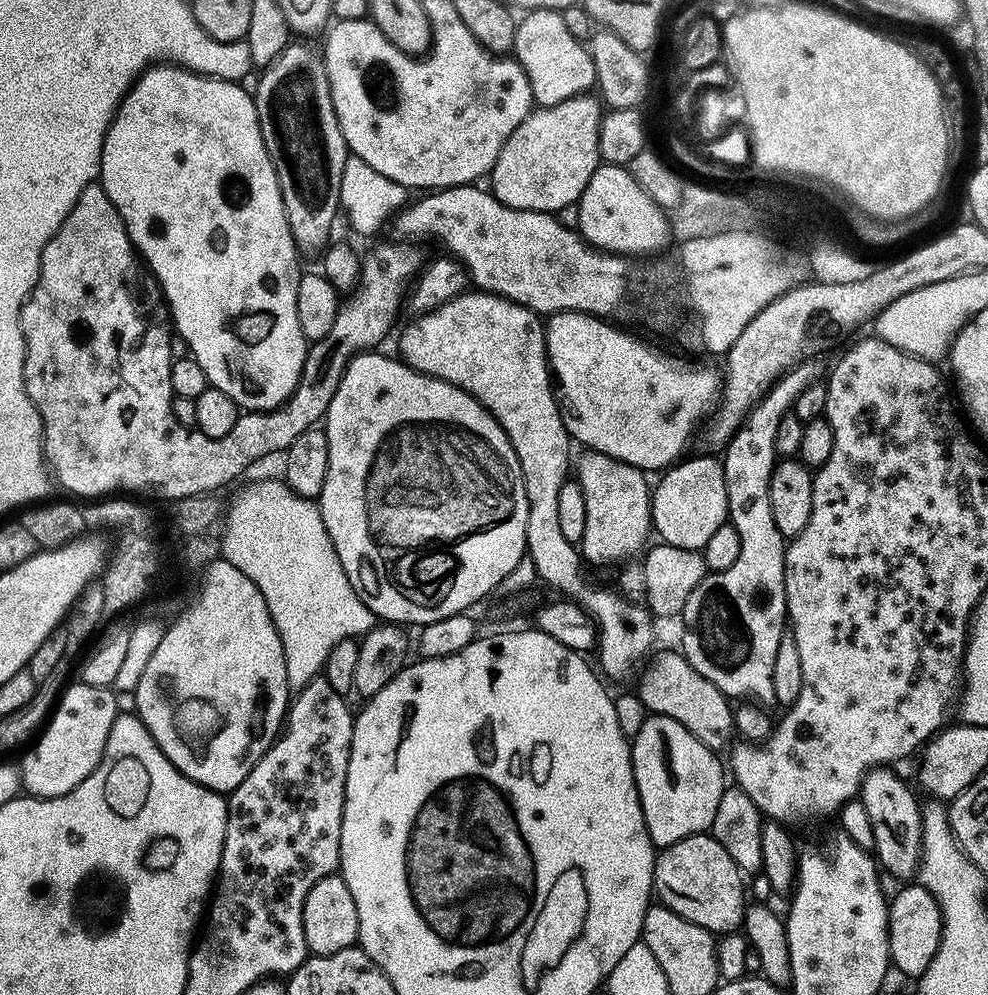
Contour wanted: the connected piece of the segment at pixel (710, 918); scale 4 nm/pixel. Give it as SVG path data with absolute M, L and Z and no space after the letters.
M711 834L684 837L673 845L661 847L652 879L659 903L702 926L707 932L727 934L743 925L745 877L734 858L722 850L722 842L715 840Z

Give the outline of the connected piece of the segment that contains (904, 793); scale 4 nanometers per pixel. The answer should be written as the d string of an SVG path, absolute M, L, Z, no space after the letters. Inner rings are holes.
M892 766L872 768L864 775L860 784L858 799L870 814L870 826L874 826L874 856L879 867L889 872L898 882L908 882L917 875L920 867L922 846L921 801L916 801L917 793L896 773ZM916 795L916 796L915 796ZM885 868L885 869L884 869ZM912 876L912 877L911 877Z

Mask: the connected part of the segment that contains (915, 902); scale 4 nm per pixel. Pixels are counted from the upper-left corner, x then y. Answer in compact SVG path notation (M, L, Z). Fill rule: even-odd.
M918 882L903 885L888 907L889 959L904 974L918 978L933 960L941 942L941 910L937 900Z

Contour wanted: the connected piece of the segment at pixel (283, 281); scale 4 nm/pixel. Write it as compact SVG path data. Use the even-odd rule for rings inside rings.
M167 62L149 66L144 69L144 73L138 77L137 80L132 81L131 90L126 93L124 100L118 106L116 117L110 122L108 133L104 139L102 146L102 162L100 163L100 175L98 183L106 190L106 194L110 198L110 202L114 202L114 206L118 210L118 214L122 218L122 222L126 226L128 236L132 239L132 245L135 246L137 253L141 260L144 261L149 272L156 278L156 283L159 284L161 292L164 293L164 298L170 313L170 319L174 325L175 331L182 339L188 343L187 351L198 362L198 366L202 366L202 371L206 373L209 385L218 390L222 390L222 394L230 394L230 398L234 398L234 402L240 405L241 409L249 412L269 412L271 408L281 407L294 394L294 390L300 381L300 375L304 369L304 363L308 357L308 349L310 347L309 341L304 339L302 334L302 326L298 326L298 282L302 275L302 267L300 268L300 260L302 261L301 253L298 251L292 231L288 225L286 218L286 206L282 202L282 190L278 186L278 174L272 165L272 156L266 150L266 142L262 138L262 130L258 122L258 114L256 113L256 102L253 93L249 89L242 87L238 82L230 80L216 80L213 76L200 76L197 72L192 72L188 68L181 68L175 64Z

